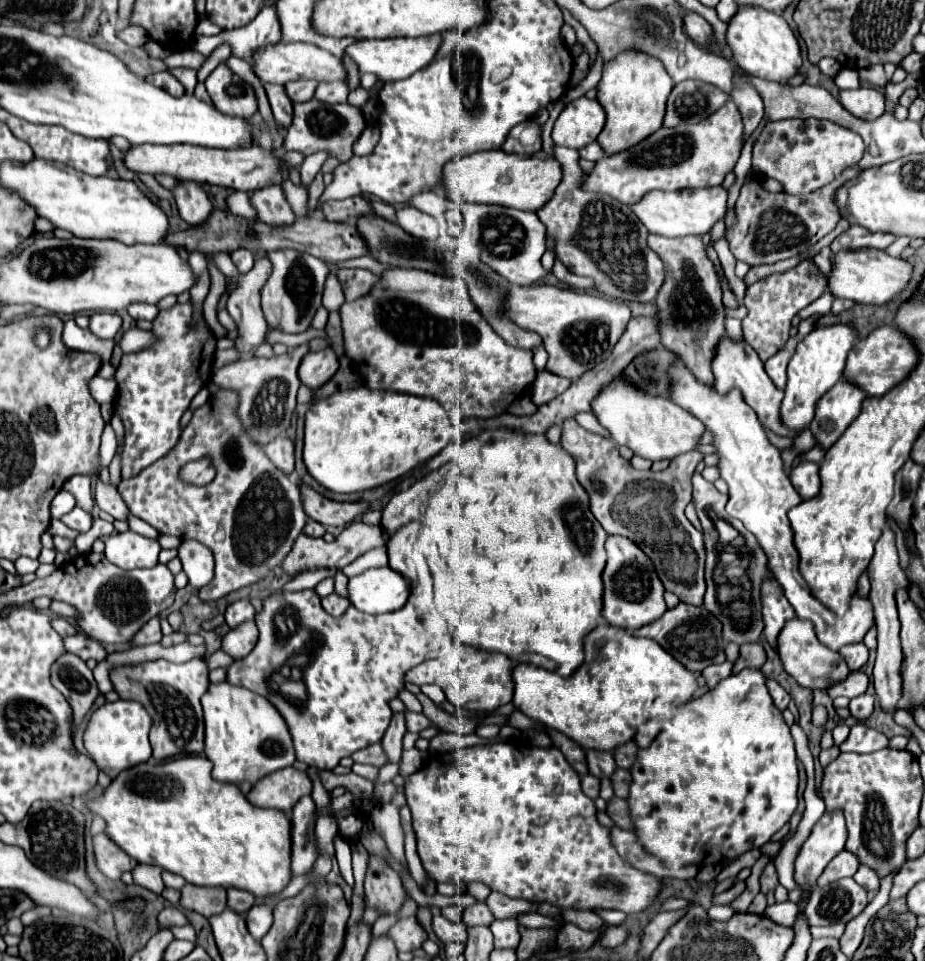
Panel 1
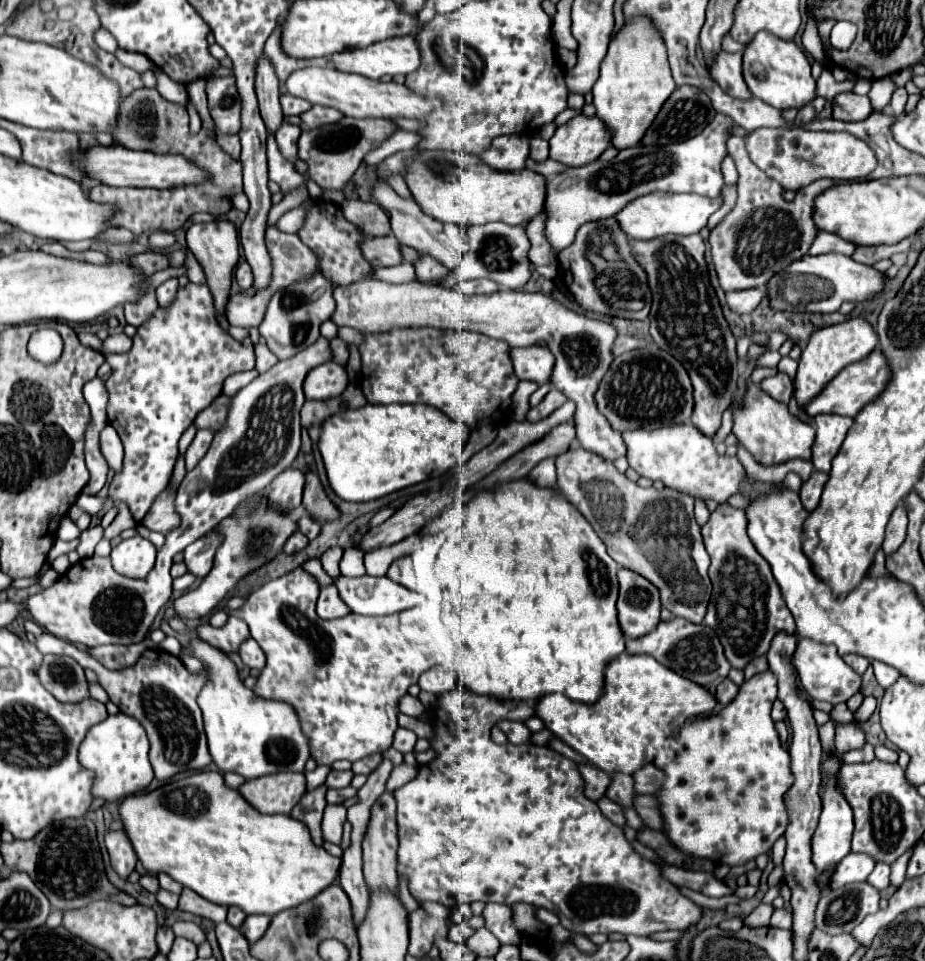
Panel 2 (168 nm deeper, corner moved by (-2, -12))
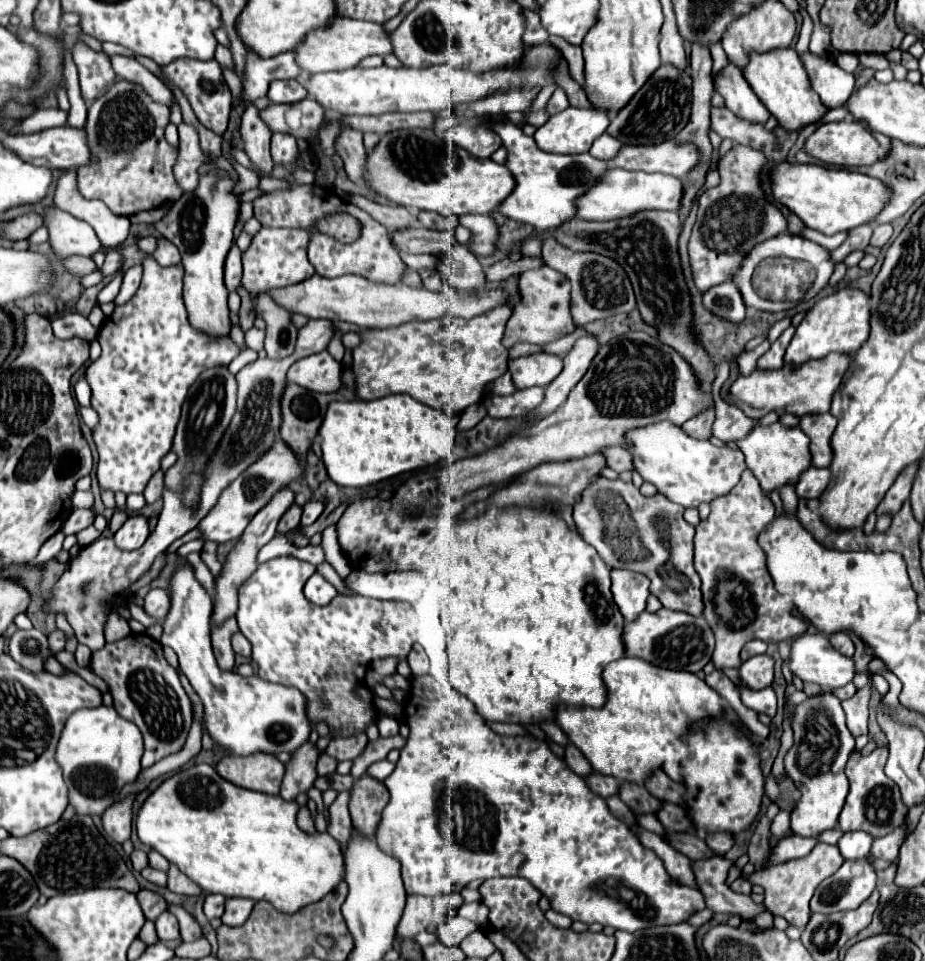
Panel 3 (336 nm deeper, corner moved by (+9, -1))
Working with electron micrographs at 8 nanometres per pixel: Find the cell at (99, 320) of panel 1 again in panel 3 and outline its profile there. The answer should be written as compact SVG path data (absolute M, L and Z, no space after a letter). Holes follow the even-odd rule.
M118 271L114 277L112 277L112 281L100 291L100 295L98 295L98 301L100 303L108 303L108 301L114 301L114 297L118 295L118 291L120 291L120 285L122 285L122 271Z

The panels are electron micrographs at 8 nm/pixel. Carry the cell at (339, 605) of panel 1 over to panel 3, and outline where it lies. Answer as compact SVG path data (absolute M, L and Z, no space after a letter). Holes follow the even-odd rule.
M314 573L304 587L304 595L316 605L328 605L338 595L338 591L320 573Z

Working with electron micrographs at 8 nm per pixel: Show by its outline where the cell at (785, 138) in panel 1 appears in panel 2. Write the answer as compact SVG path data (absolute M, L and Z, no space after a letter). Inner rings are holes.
M757 128L747 134L747 152L757 168L777 180L783 190L797 192L813 180L861 180L869 176L877 158L873 150L857 136L849 132L811 132L803 128Z

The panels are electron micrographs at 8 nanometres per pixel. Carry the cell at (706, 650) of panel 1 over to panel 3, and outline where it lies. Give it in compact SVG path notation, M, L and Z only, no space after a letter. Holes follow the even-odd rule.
M664 607L656 613L644 611L634 621L626 623L624 643L626 643L626 655L630 657L644 659L664 669L680 669L690 673L700 673L704 665L710 663L712 651L714 651L714 635L704 617L694 617L682 611L670 611Z

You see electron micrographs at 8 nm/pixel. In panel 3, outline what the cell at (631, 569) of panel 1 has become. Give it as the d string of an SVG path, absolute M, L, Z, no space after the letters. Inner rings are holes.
M626 569L612 571L614 601L626 621L634 621L634 617L638 617L638 613L646 609L646 599L650 595L648 585L650 581L642 573Z

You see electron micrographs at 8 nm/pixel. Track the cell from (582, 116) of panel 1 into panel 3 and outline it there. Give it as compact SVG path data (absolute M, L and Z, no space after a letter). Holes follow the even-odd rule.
M568 107L552 115L538 131L534 141L542 151L576 155L590 151L592 143L606 131L610 119L598 109Z

